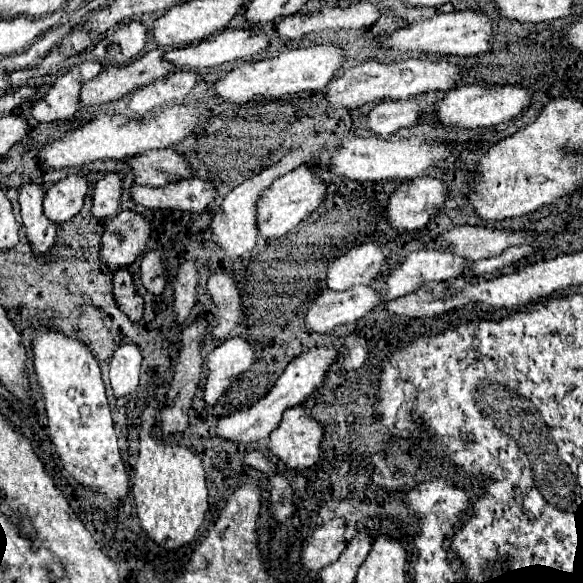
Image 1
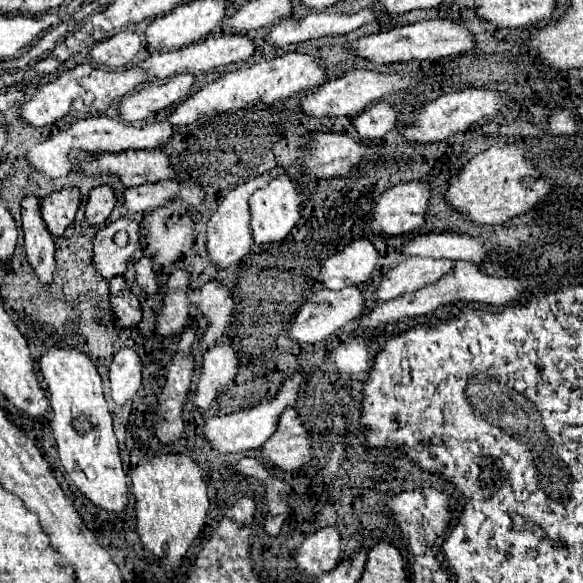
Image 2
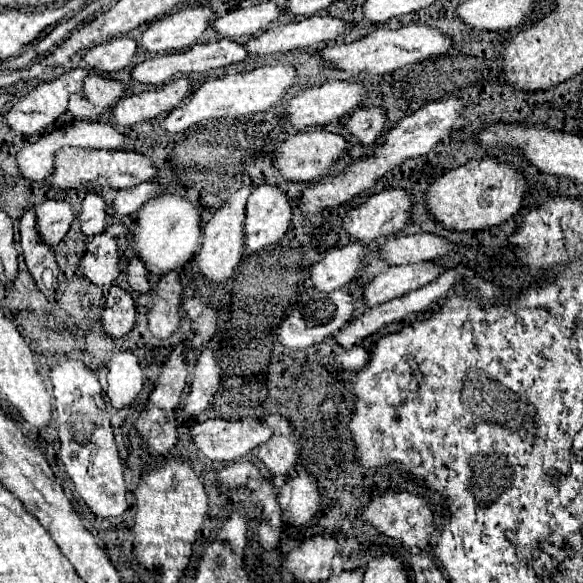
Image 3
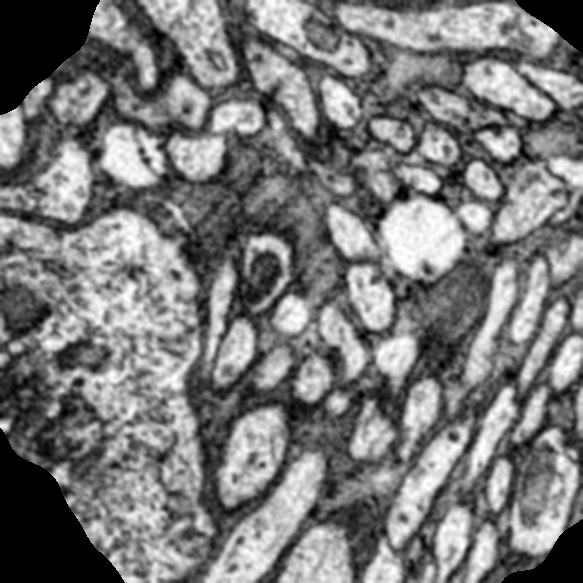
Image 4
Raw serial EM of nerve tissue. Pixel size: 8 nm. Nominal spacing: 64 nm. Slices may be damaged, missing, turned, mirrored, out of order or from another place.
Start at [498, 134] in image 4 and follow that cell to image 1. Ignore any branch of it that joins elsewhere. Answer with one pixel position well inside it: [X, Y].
[62, 202]

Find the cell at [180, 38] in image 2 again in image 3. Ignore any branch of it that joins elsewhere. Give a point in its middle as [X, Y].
[176, 33]

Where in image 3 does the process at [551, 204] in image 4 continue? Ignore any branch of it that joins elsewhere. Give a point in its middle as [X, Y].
[74, 169]

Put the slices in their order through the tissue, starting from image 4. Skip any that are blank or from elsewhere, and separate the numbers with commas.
4, 3, 2, 1

